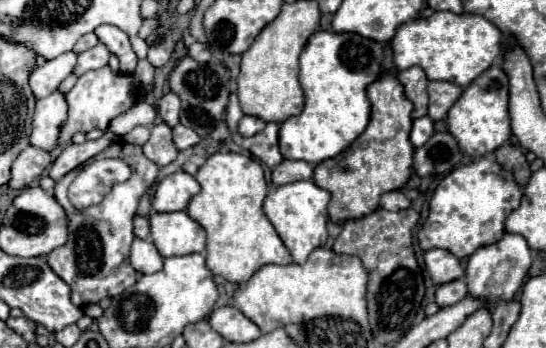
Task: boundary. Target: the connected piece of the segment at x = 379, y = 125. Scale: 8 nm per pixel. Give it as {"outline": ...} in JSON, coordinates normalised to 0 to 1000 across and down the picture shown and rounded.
{"outline":[[[700,210],[692,221],[692,233],[678,239],[678,250],[670,250],[678,302],[681,302],[681,325],[678,325],[678,353],[670,365],[670,376],[645,411],[641,428],[634,428],[630,440],[590,463],[586,474],[575,480],[575,526],[597,549],[604,549],[608,572],[601,583],[601,618],[612,641],[630,641],[637,629],[652,629],[652,624],[667,624],[674,618],[681,601],[692,595],[696,583],[696,560],[707,549],[722,549],[733,543],[747,514],[751,514],[751,486],[755,486],[755,440],[758,422],[747,399],[751,365],[755,365],[755,296],[744,284],[740,256],[733,244],[733,233],[711,210]]]}

